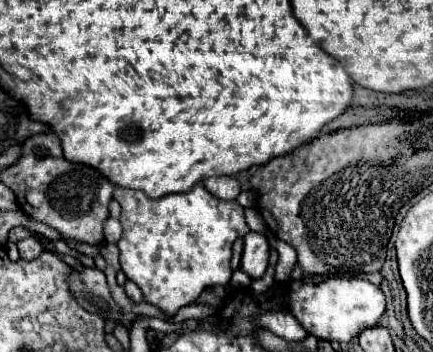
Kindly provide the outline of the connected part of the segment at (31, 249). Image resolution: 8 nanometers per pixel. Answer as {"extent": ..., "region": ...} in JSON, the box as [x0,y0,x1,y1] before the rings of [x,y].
{"extent":[18,243,42,259],"region":[[[18,243],[18,251],[22,259],[36,259],[38,253],[42,253],[40,243]]]}

